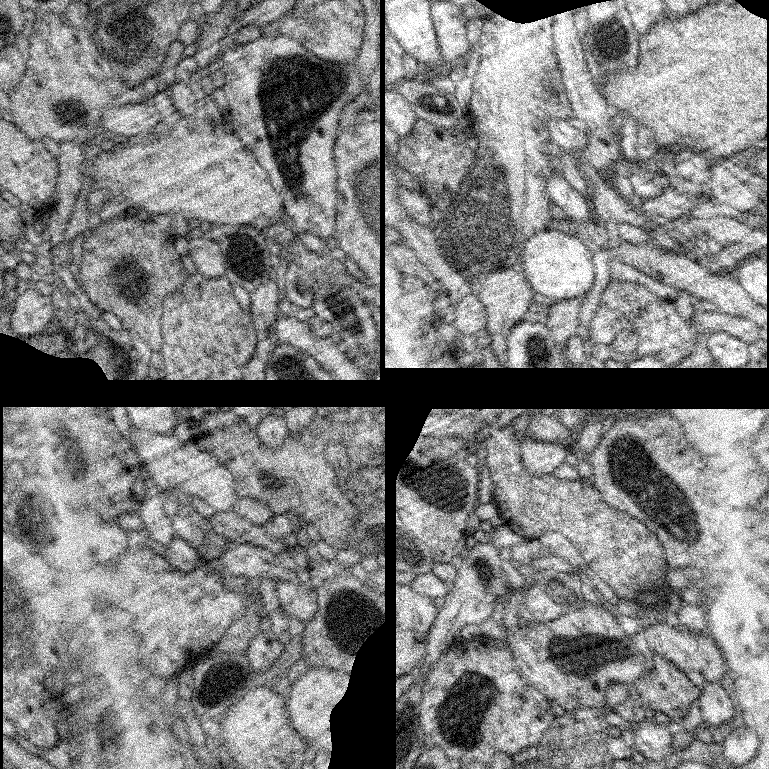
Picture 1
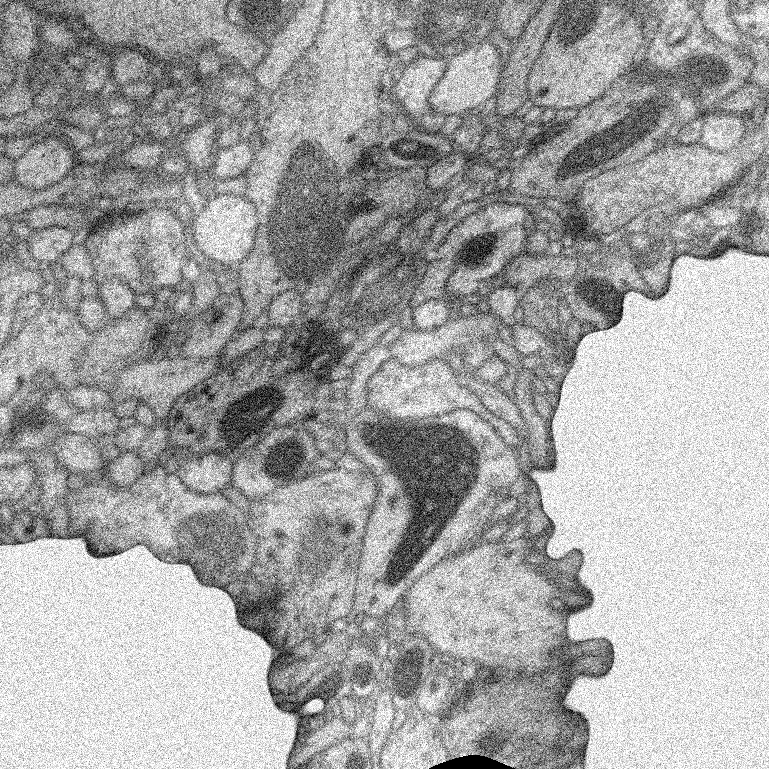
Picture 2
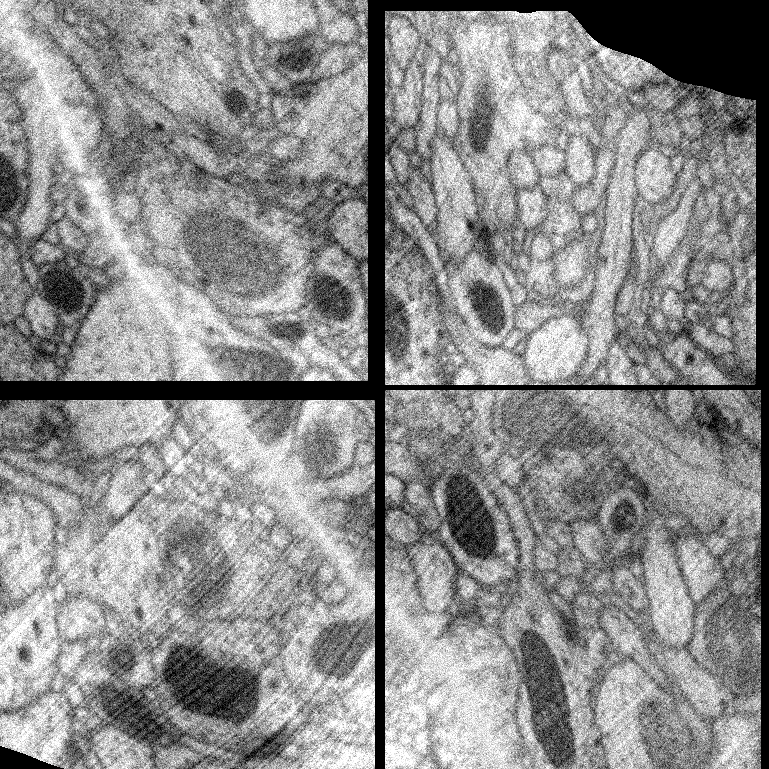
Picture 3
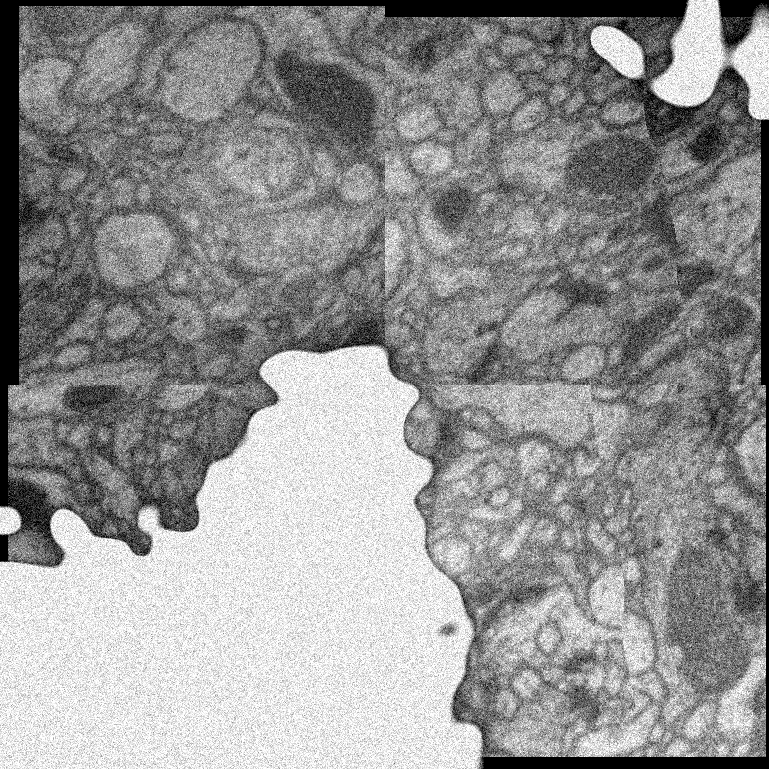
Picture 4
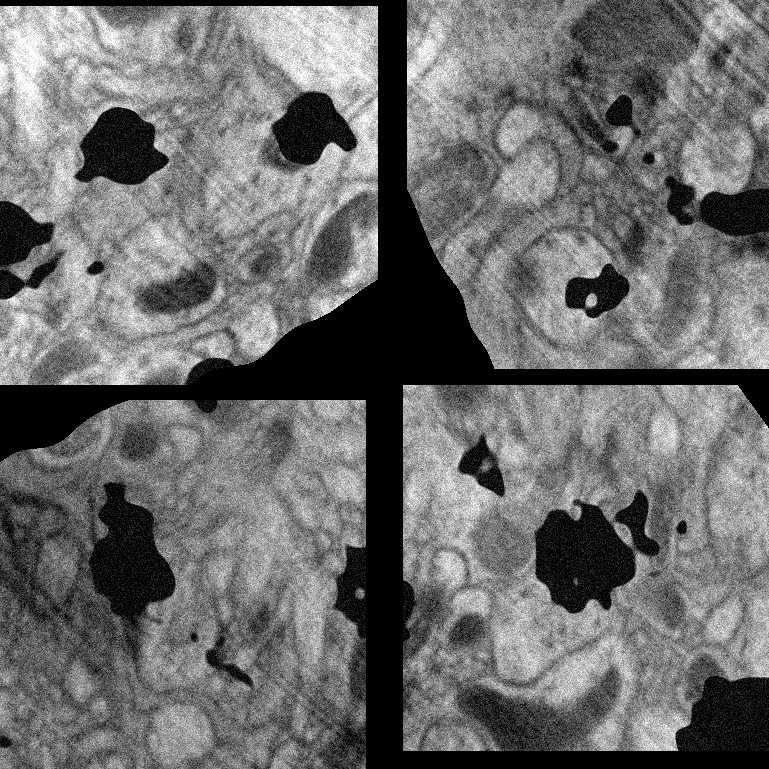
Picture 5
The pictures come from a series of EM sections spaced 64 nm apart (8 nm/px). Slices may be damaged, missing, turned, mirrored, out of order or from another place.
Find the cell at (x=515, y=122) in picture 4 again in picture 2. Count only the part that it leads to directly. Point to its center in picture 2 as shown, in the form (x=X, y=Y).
(x=127, y=467)

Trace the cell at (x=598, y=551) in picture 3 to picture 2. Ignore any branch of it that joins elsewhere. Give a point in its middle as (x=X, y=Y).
(x=440, y=174)

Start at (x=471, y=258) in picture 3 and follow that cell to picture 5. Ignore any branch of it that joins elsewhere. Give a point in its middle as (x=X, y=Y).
(x=262, y=707)

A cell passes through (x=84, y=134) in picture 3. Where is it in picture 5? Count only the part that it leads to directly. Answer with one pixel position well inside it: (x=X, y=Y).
(x=664, y=437)

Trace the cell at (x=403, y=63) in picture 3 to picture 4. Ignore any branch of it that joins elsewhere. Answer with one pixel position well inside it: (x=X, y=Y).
(x=420, y=121)

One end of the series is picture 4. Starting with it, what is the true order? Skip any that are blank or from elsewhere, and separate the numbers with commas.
4, 5, 2, 1, 3

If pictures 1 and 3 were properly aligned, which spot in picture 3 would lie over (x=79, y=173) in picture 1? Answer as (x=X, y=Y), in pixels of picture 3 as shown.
(x=51, y=482)

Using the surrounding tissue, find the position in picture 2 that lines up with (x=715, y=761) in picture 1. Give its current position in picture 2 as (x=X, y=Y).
(x=458, y=330)

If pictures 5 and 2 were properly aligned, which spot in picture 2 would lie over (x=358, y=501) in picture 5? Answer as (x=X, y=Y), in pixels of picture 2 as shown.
(x=100, y=462)

